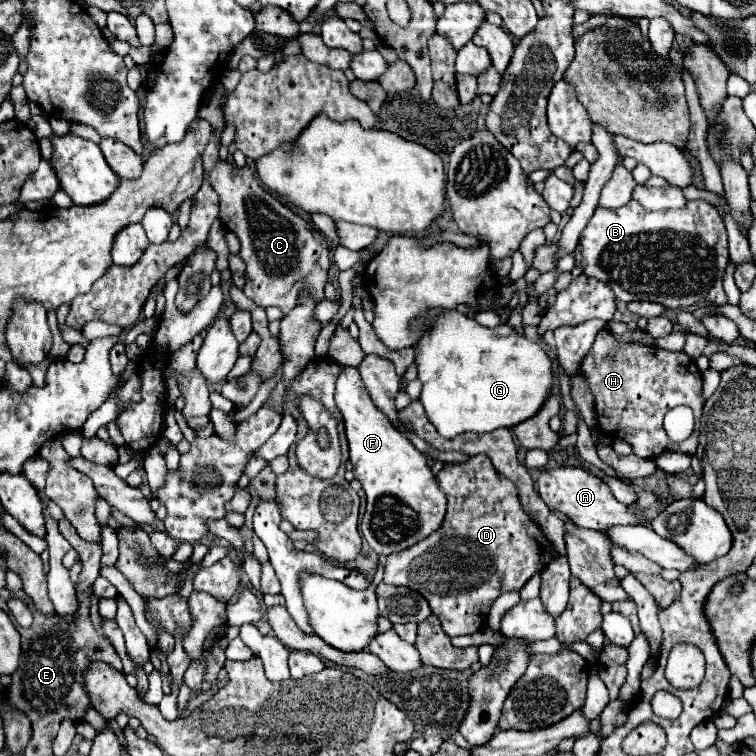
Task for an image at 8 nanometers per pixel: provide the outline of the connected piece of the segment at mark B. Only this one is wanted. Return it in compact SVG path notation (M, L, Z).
M630 200L624 208L616 210L596 208L576 246L576 264L584 270L586 276L594 276L596 280L606 282L616 292L620 302L658 302L672 312L686 310L698 302L718 306L728 304L722 288L724 272L728 266L728 236L722 218L718 218L718 210L704 200L690 200L686 208L660 212L644 210L636 200Z

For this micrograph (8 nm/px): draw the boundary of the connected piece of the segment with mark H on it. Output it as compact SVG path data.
M604 328L598 332L592 350L582 364L584 378L596 398L598 430L612 440L626 440L632 452L640 458L656 458L666 450L694 454L698 448L698 428L682 444L674 444L664 428L662 418L676 406L690 406L694 410L696 424L704 406L702 398L702 374L694 360L684 352L668 352L656 346L618 346L612 334Z

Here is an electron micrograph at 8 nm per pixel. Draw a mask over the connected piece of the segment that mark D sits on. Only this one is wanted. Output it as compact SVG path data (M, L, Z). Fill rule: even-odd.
M478 454L462 464L446 464L438 474L438 484L448 498L444 524L412 548L388 556L384 566L384 582L390 586L406 586L420 592L428 600L432 612L438 616L444 632L448 636L462 636L476 632L475 618L481 618L484 624L490 606L500 594L520 590L532 576L540 574L558 552L542 534L540 526L536 526L520 506L516 484L500 476L488 456Z

